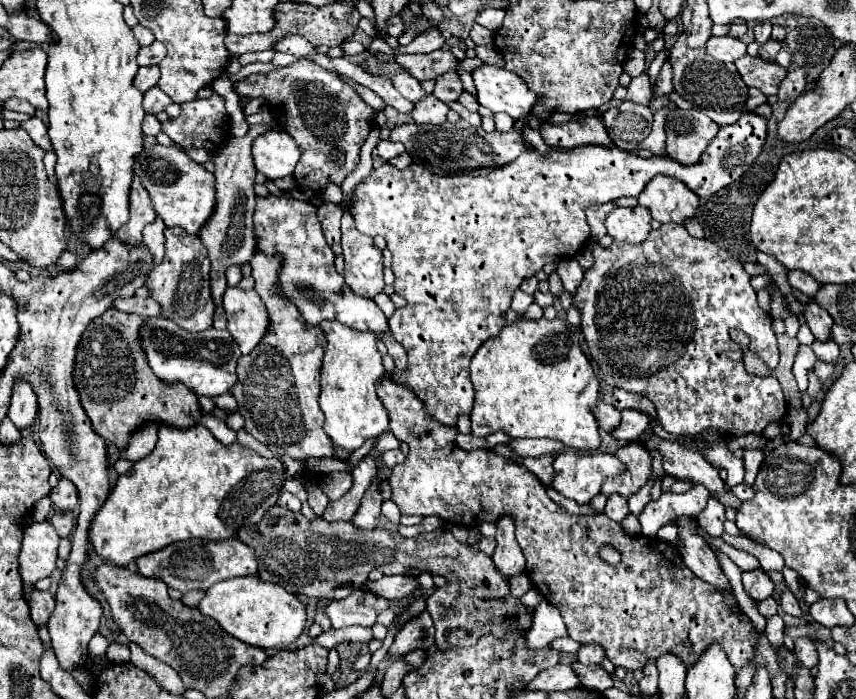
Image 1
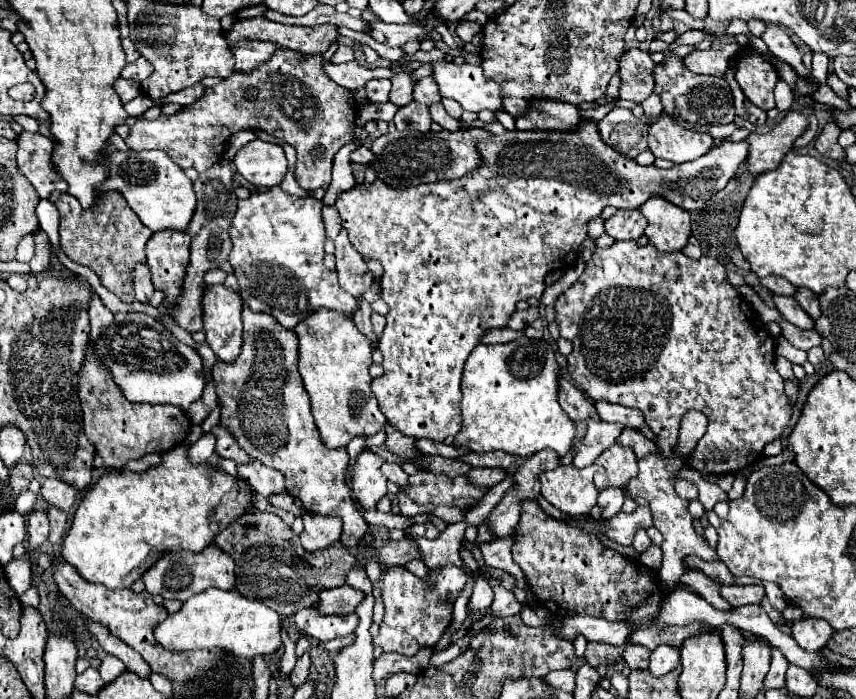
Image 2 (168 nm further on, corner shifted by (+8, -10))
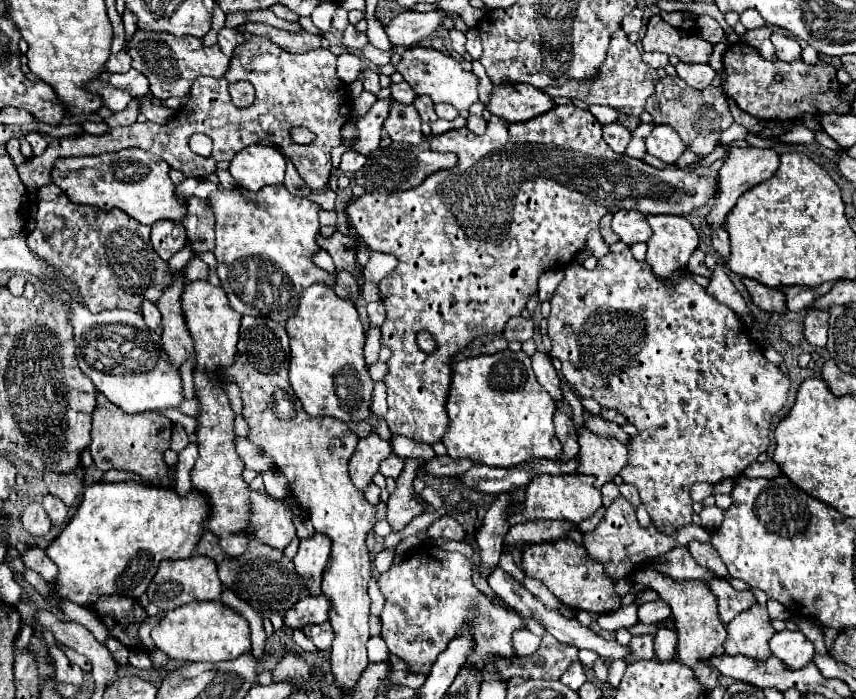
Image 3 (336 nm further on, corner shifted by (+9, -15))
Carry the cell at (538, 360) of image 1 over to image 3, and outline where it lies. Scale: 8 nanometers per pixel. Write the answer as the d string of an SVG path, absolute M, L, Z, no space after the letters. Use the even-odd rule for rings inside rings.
M501 350L495 354L481 354L475 358L465 358L453 364L453 384L449 388L447 404L449 412L449 430L441 438L447 448L447 454L455 460L469 458L477 464L497 466L497 468L511 468L523 462L549 458L561 458L561 442L555 436L553 428L553 412L555 402L553 398L541 388L535 380L531 370L531 358L525 352L511 352Z

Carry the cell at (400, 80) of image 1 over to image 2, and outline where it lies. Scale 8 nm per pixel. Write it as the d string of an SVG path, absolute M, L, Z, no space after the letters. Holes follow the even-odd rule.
M372 79L366 83L366 91L370 101L386 103L390 99L390 79Z

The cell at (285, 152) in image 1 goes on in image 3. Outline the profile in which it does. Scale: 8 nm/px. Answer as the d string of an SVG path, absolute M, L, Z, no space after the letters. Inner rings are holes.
M251 144L237 152L229 164L229 174L237 186L247 190L261 190L269 184L281 184L285 176L285 156L263 144Z

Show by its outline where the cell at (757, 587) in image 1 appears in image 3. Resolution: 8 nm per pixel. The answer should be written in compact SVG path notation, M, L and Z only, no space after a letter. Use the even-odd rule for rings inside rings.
M713 578L709 586L719 600L719 618L723 624L729 624L743 610L749 610L753 604L757 604L755 596L749 590L739 592L725 578Z

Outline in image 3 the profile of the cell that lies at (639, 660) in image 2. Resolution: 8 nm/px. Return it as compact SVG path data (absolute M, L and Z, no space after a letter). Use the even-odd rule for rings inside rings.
M633 636L629 642L629 648L633 648L633 656L637 660L653 660L653 636Z

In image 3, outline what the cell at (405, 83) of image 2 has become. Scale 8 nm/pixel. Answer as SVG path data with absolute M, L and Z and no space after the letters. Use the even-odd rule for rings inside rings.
M391 98L379 100L379 102L375 102L369 108L369 112L363 118L355 120L357 138L353 140L353 146L351 146L355 152L359 152L363 156L369 156L379 146L379 140L381 140L381 124L387 118L389 108L391 108Z

